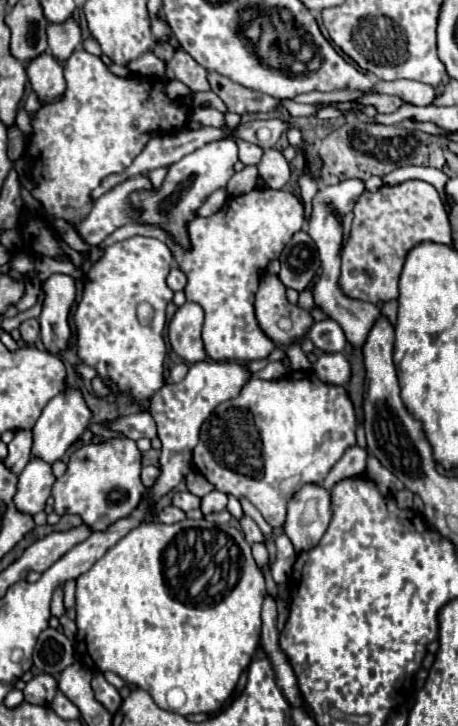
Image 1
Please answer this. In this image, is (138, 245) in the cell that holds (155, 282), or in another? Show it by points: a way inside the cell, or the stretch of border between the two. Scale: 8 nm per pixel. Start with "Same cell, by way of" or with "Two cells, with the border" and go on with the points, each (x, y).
Same cell, by way of (147, 264)

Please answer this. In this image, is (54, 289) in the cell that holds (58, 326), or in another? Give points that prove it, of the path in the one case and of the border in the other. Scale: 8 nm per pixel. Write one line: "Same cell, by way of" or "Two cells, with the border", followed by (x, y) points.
Same cell, by way of (61, 317), (59, 307)

